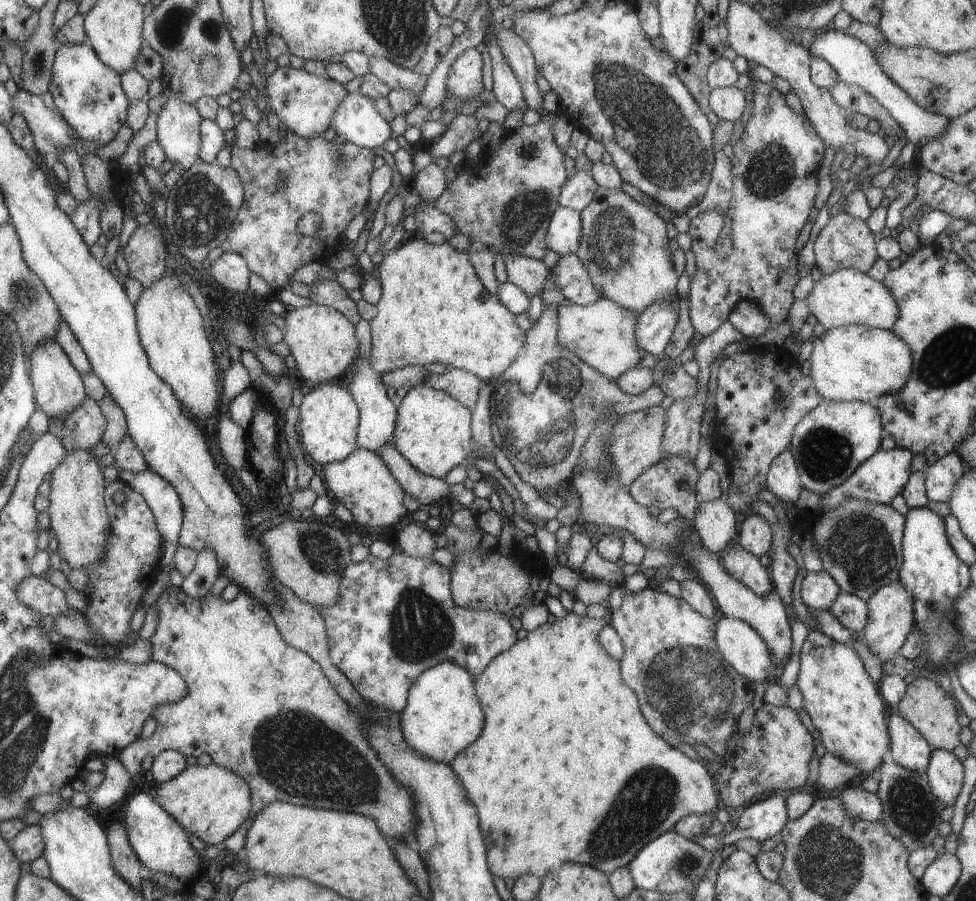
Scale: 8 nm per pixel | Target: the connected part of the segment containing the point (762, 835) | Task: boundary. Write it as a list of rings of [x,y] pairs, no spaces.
[[[776,794],[748,805],[742,811],[737,824],[733,826],[733,830],[723,840],[720,840],[719,835],[709,835],[705,838],[707,849],[709,851],[723,849],[726,852],[741,838],[751,838],[762,843],[767,838],[778,836],[788,821],[785,803],[785,795]]]

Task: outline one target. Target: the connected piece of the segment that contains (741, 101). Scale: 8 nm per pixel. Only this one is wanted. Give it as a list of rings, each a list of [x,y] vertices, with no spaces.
[[[734,85],[712,89],[709,94],[709,105],[719,121],[735,122],[745,108],[745,93]]]

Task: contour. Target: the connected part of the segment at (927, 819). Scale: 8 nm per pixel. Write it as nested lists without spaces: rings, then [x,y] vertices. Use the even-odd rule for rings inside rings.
[[[887,760],[878,766],[874,776],[878,781],[874,793],[882,801],[882,815],[879,822],[909,853],[920,848],[933,847],[931,840],[937,836],[937,826],[941,822],[939,812],[946,806],[932,792],[926,773],[911,772],[895,761]]]

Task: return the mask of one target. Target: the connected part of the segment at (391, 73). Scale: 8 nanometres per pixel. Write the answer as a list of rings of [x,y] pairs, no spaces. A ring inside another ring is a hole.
[[[368,57],[368,70],[391,89],[412,93],[420,102],[420,94],[426,85],[426,76],[411,69],[404,69],[377,57]]]

